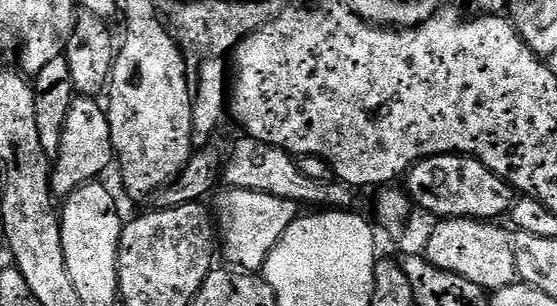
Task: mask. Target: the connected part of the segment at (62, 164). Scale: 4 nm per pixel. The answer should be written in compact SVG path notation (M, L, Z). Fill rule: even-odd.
M79 96L72 100L69 106L69 118L65 118L65 130L61 134L61 146L58 154L53 157L51 170L51 190L56 197L66 198L74 194L81 186L98 181L99 176L107 168L107 163L112 163L115 151L109 134L109 118L104 105L98 99L90 96Z

